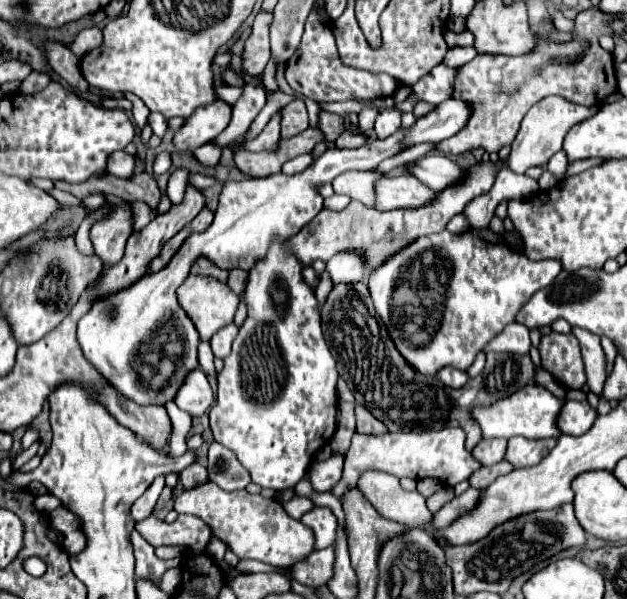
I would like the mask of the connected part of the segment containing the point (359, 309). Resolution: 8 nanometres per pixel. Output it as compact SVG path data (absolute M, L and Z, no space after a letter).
M365 282L335 284L321 306L321 322L325 342L337 360L339 376L345 378L355 400L381 420L389 432L421 432L429 428L439 430L447 426L461 426L467 434L465 446L469 450L481 442L481 426L471 416L473 406L459 402L459 396L463 396L469 386L453 390L443 386L437 376L419 374L413 366L409 366L387 334L387 326L381 316L377 316Z

